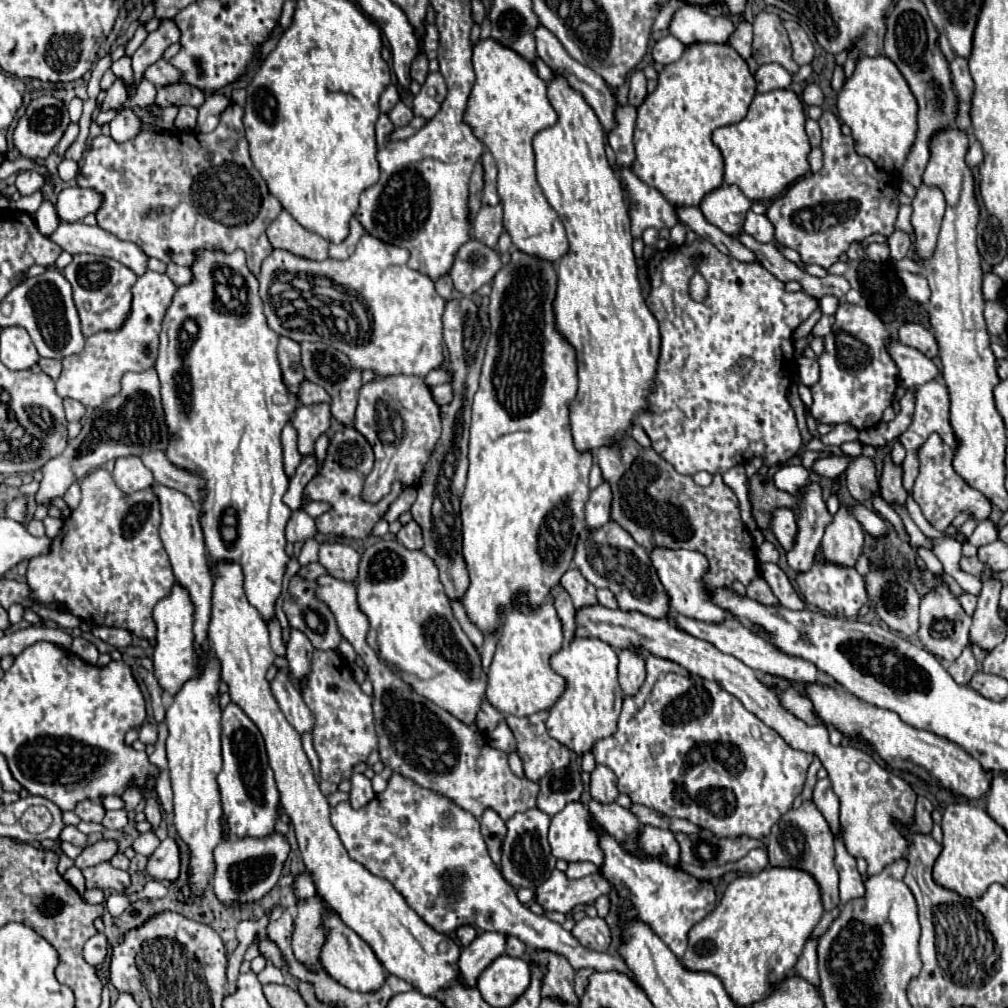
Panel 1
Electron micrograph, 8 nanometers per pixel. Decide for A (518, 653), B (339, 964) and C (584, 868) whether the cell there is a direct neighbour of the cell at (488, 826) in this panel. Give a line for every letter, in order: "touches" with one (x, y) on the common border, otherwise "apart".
A: apart
B: apart
C: apart

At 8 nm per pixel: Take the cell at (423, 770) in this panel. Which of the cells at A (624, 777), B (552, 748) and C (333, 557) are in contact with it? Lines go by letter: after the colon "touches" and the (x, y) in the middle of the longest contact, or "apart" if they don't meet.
A: apart
B: touches (531, 780)
C: touches (341, 578)

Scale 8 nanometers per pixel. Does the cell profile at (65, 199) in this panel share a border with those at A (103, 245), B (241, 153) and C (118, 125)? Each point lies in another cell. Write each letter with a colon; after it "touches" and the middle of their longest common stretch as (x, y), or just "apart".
A: touches (70, 222)
B: touches (94, 192)
C: apart

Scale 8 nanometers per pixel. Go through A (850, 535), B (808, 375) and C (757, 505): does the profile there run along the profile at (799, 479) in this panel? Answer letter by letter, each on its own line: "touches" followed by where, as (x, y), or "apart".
A: apart
B: apart
C: touches (780, 488)

